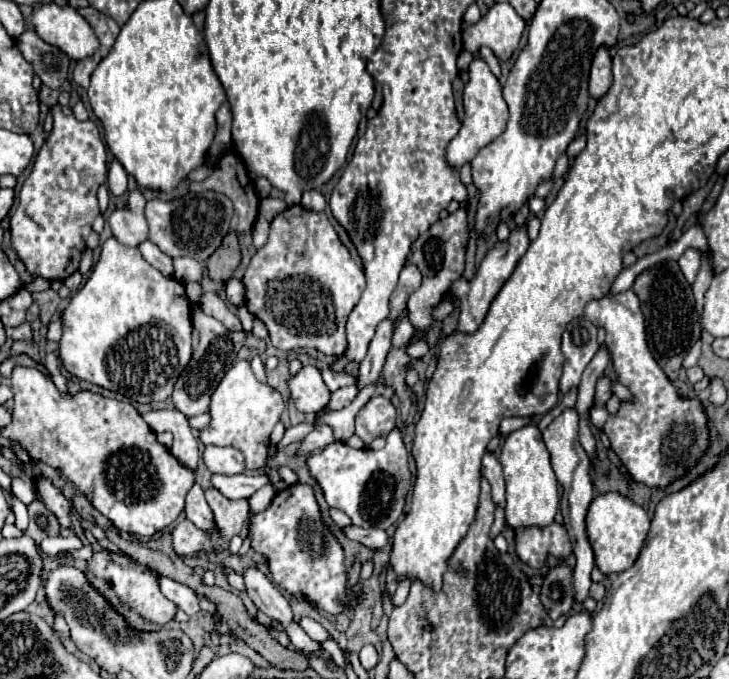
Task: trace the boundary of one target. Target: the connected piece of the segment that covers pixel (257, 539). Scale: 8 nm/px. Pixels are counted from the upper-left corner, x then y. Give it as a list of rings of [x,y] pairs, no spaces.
[[[295,484],[273,498],[271,506],[251,520],[251,546],[267,556],[273,582],[281,584],[293,596],[309,596],[325,612],[339,614],[347,606],[347,578],[343,564],[343,548],[325,528],[311,486]]]

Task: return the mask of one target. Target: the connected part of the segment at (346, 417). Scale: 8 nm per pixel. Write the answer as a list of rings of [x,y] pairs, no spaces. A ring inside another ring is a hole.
[[[365,386],[365,388],[357,394],[357,398],[355,398],[349,406],[345,406],[345,410],[329,412],[329,414],[325,414],[325,418],[315,420],[315,424],[329,424],[329,426],[333,426],[333,430],[335,430],[335,440],[339,440],[339,442],[349,440],[349,438],[353,436],[353,432],[355,432],[355,414],[357,414],[357,412],[361,410],[361,406],[373,396],[373,392],[375,392],[375,386]]]

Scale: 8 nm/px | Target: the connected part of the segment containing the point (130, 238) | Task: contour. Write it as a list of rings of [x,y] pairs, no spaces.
[[[139,190],[129,192],[127,206],[115,210],[109,216],[113,236],[125,246],[139,246],[149,238],[149,226],[145,218],[145,198]]]

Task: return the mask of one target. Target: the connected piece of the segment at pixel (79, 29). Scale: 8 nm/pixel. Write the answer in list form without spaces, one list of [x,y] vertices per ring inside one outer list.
[[[49,2],[35,8],[33,26],[45,42],[61,48],[73,60],[89,58],[99,48],[95,30],[71,6],[57,6]]]

